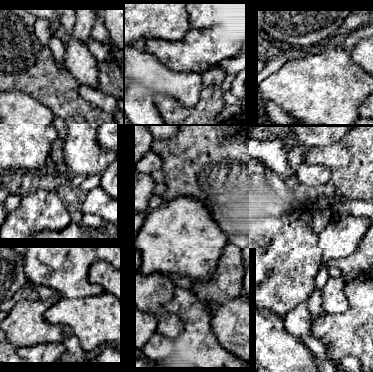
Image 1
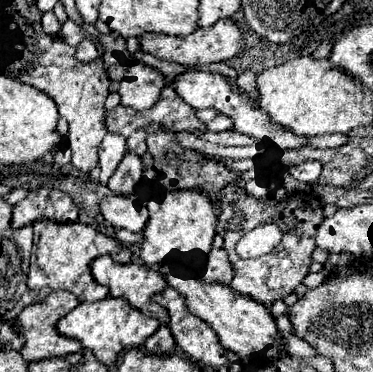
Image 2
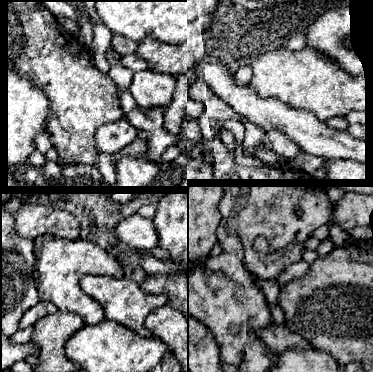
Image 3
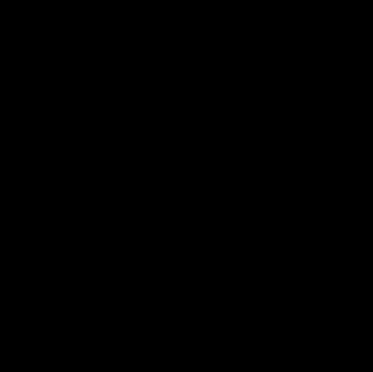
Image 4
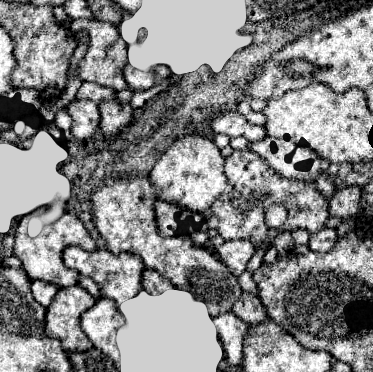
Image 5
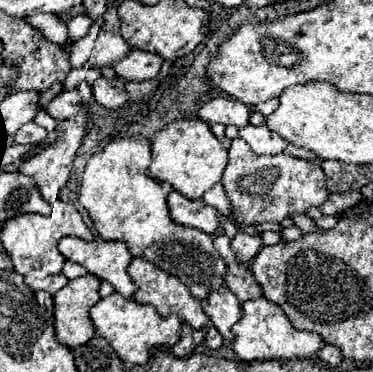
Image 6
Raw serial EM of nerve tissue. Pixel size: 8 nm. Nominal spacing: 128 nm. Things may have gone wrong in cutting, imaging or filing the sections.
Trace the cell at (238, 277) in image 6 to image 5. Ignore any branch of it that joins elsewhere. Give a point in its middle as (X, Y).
(249, 307)

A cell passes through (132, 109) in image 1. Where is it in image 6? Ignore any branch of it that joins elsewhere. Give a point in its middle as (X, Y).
(139, 66)

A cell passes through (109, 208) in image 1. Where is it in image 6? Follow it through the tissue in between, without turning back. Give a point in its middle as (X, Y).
(191, 213)

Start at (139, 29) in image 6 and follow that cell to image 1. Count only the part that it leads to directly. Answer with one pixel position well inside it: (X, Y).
(201, 49)

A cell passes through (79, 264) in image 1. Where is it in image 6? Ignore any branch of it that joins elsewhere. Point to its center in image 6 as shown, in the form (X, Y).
(32, 240)

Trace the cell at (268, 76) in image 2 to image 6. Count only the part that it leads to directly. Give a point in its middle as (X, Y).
(357, 129)

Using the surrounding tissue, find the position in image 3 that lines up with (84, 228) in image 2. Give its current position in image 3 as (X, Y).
(87, 250)

